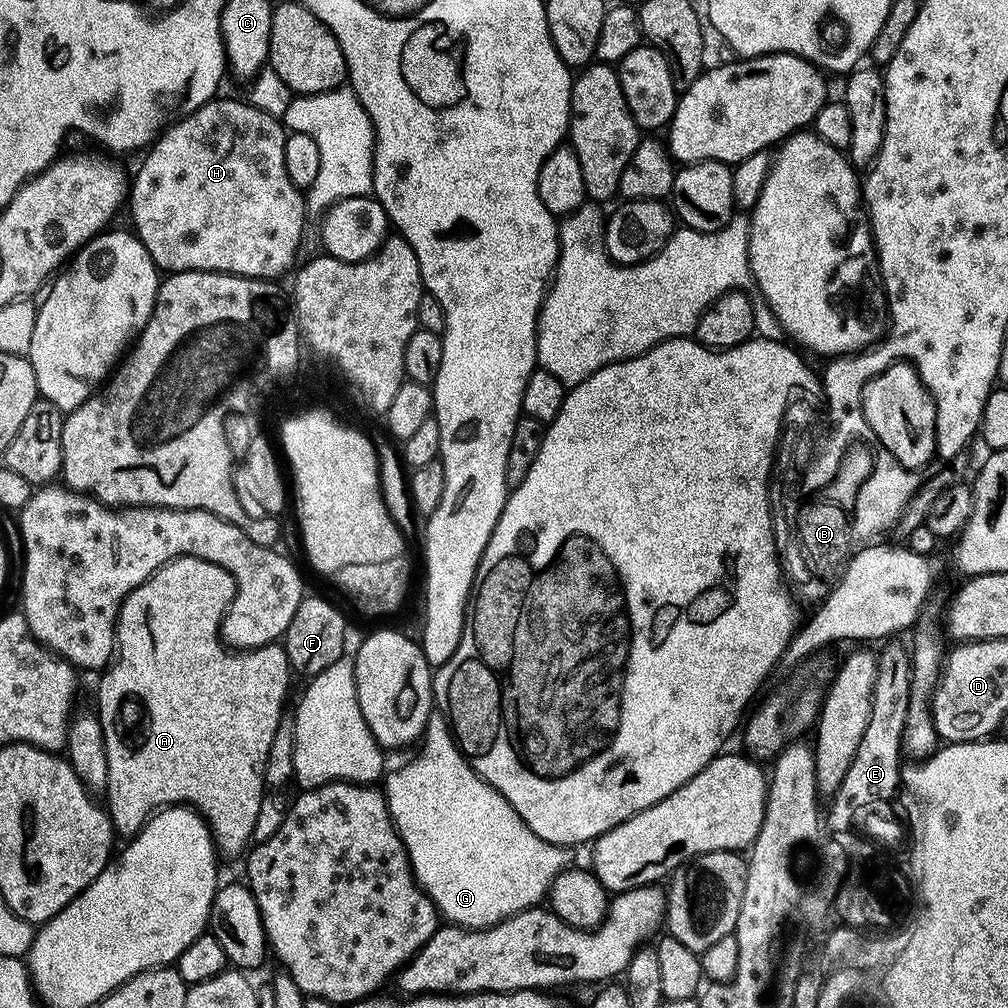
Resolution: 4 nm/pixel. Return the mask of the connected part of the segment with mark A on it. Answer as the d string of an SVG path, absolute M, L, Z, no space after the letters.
M178 556L175 560L163 564L149 580L144 580L142 586L138 586L124 599L114 629L114 659L107 671L101 675L105 676L101 678L100 689L96 692L96 704L100 707L98 715L104 731L108 763L106 811L112 820L113 829L119 835L121 832L124 838L135 836L161 808L187 806L203 816L217 849L223 855L225 852L228 856L236 856L249 847L248 839L251 838L252 831L260 820L260 807L264 804L264 792L266 793L264 767L266 758L270 754L270 742L274 742L274 730L278 730L282 714L286 711L287 704L284 703L288 700L288 683L294 680L294 673L288 667L288 659L279 643L247 650L233 650L225 645L221 639L220 626L224 623L224 615L227 614L235 596L234 578L229 572L222 570L222 566L199 560L197 556Z

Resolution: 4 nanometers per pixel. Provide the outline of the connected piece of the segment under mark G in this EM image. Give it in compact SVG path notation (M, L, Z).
M433 711L432 715L429 716L428 725L424 727L423 744L424 749L409 764L404 764L401 768L394 769L393 772L391 769L383 777L382 791L384 800L388 804L388 809L392 815L392 821L396 827L396 833L402 838L404 849L408 852L408 861L412 863L412 872L416 875L416 881L420 883L424 893L435 902L437 913L448 924L458 924L462 928L489 928L498 922L502 922L507 916L525 912L527 908L539 905L547 897L548 887L552 885L553 878L573 863L573 849L562 844L548 844L538 838L538 834L534 834L534 830L530 830L530 826L526 826L526 822L522 822L518 810L514 810L514 806L510 806L510 802L506 802L506 798L502 798L502 794L498 794L498 790L494 790L494 786L487 784L472 769L471 763L468 757L464 755L461 745L458 743L443 711Z

